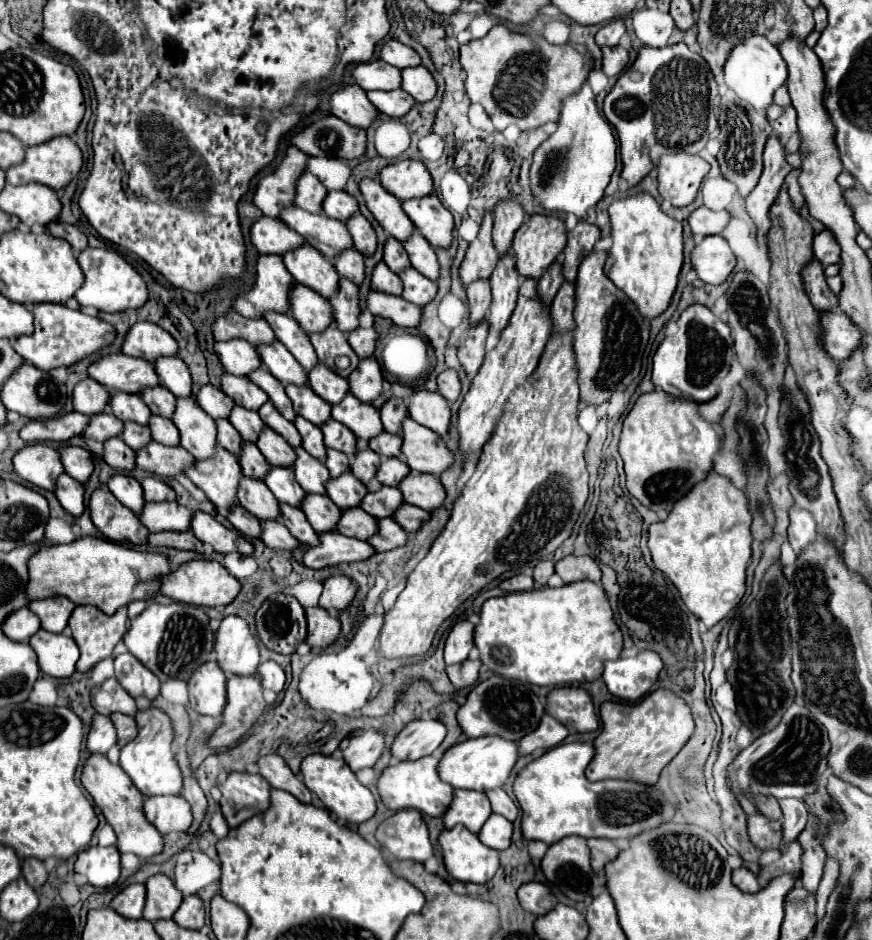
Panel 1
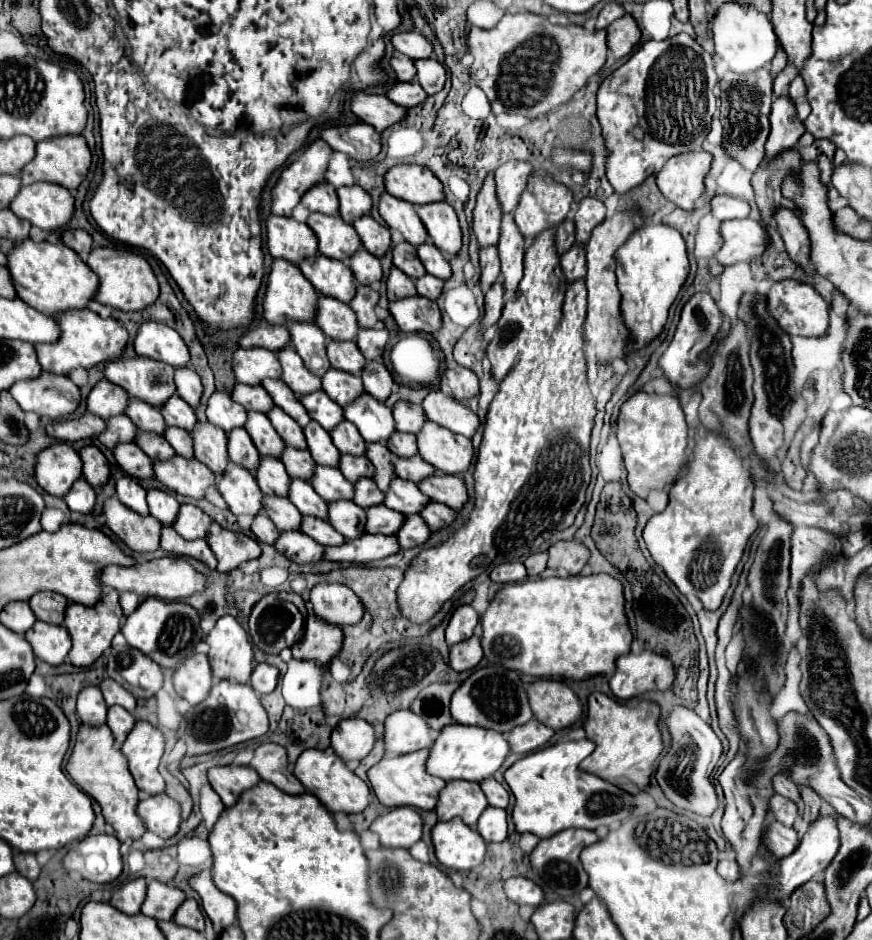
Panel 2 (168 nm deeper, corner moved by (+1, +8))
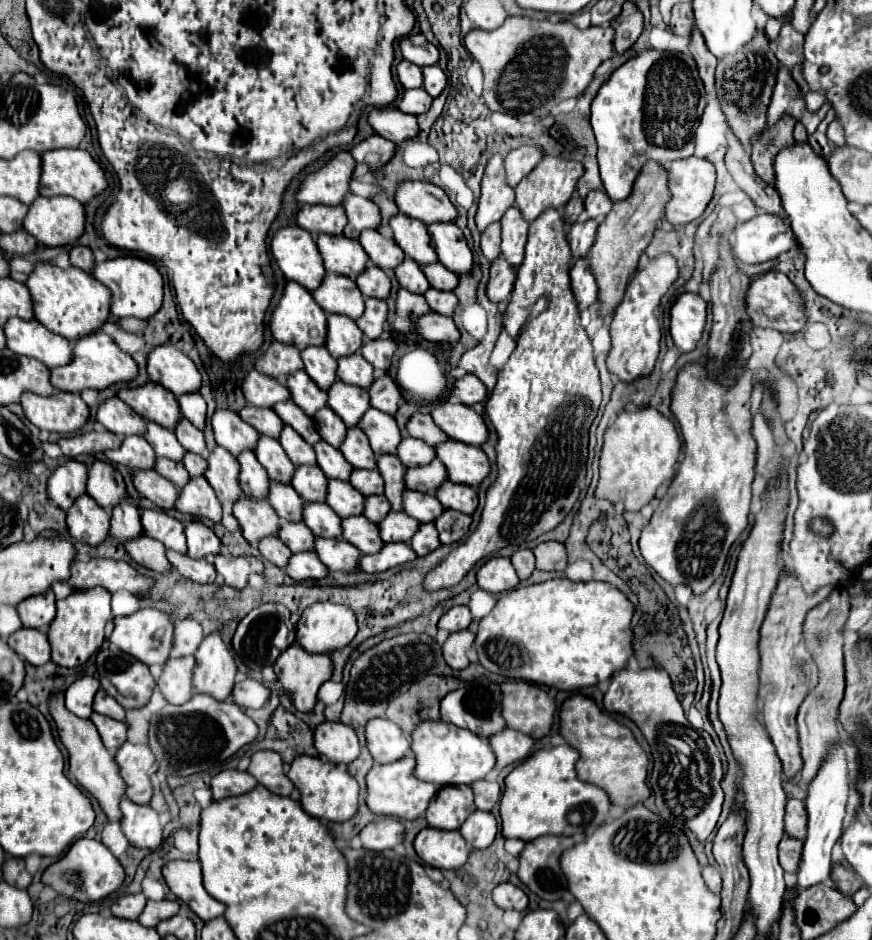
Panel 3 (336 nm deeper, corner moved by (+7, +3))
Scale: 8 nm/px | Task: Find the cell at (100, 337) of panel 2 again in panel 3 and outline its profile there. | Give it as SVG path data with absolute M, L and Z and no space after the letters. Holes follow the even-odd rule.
M97 330L73 344L73 360L67 366L51 370L51 384L61 392L75 392L81 394L85 388L93 390L105 390L119 382L131 382L139 374L137 362L125 354L105 332Z

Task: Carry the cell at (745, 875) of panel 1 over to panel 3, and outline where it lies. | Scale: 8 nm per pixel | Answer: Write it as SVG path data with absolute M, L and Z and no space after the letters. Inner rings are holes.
M705 866L705 868L703 868L703 880L705 880L707 888L709 888L713 894L719 894L719 892L721 892L721 876L719 876L719 872L717 872L713 866Z

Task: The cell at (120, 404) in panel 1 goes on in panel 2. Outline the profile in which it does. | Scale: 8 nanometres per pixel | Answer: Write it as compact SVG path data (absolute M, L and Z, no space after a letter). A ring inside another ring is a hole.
M129 397L125 415L127 415L139 429L143 429L143 431L153 431L153 433L161 433L161 435L163 435L165 421L163 421L163 415L159 413L157 407L147 405L145 401L139 401L139 399L135 399L135 397Z

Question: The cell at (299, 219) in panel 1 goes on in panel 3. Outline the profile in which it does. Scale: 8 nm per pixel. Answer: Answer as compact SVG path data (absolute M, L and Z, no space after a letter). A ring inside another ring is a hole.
M319 234L317 246L323 256L327 272L355 280L369 266L369 256L365 254L357 240L349 240L345 236Z

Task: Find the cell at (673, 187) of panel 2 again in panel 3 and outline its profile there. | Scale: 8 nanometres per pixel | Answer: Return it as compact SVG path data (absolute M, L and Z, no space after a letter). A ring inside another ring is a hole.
M691 156L691 158L671 162L667 166L667 170L669 170L669 190L671 190L673 198L665 208L665 218L673 226L685 226L685 224L697 220L705 212L707 204L711 202L713 186L715 186L715 168L709 160Z

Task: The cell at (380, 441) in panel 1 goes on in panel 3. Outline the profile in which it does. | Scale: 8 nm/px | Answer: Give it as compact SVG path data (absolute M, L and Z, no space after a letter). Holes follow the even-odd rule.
M403 438L401 444L399 444L399 450L397 450L397 456L401 458L401 462L407 466L407 468L417 468L417 466L425 466L429 464L435 454L433 454L433 448L425 442L421 442L419 438Z

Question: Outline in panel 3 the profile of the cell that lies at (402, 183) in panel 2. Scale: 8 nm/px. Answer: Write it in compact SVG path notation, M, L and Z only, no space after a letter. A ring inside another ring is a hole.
M401 182L395 202L399 210L423 224L455 222L457 208L449 202L443 188L431 182Z

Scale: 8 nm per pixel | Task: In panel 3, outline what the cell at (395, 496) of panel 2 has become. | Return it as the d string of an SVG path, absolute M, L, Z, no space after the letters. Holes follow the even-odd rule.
M405 490L403 494L403 510L417 518L419 522L435 522L435 518L445 510L441 502L431 494L421 494L413 490Z

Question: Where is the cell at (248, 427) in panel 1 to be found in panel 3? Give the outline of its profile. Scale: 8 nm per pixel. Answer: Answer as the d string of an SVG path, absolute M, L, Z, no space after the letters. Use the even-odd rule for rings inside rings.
M261 436L259 444L257 444L257 450L255 450L255 456L263 464L263 468L267 470L271 480L291 484L295 464L287 458L279 440L273 440L269 436Z

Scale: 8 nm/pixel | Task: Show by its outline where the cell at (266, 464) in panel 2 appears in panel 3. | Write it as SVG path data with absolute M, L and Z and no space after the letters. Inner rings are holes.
M271 482L269 492L269 504L275 508L275 512L289 522L301 522L301 496L293 490L293 486L285 486L279 482Z

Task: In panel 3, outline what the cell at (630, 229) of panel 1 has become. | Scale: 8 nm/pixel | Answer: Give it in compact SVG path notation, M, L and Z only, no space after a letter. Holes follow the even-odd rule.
M663 254L655 260L649 260L649 264L643 270L639 270L627 284L625 296L617 306L611 322L611 350L607 354L607 370L621 382L631 384L633 380L649 376L653 372L661 340L655 308L659 306L661 296L669 290L675 278L677 278L677 262L673 256Z

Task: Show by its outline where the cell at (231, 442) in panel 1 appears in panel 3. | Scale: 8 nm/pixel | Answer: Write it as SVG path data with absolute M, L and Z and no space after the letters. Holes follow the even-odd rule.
M243 452L237 460L241 464L239 482L243 488L243 494L247 498L263 500L265 494L269 494L269 476L265 474L265 468L257 462L253 452Z

